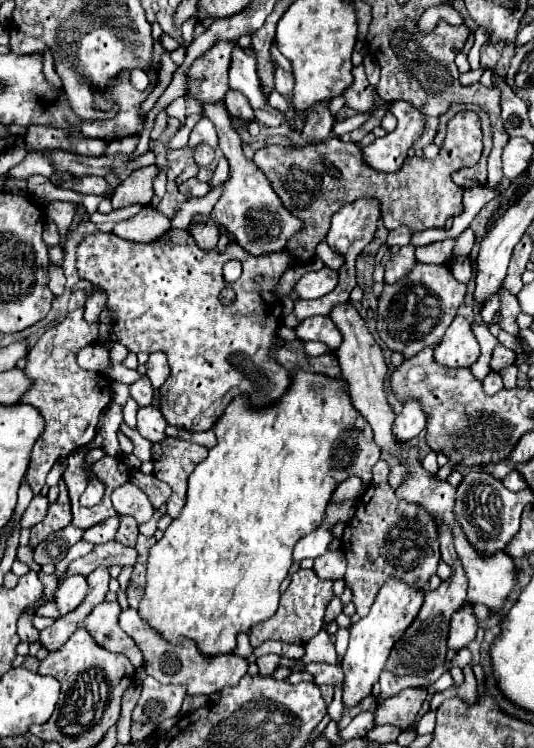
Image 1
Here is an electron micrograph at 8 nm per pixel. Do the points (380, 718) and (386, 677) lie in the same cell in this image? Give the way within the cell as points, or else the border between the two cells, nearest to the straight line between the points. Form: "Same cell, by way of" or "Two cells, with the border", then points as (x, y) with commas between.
Two cells, with the border (379, 700), (384, 700), (390, 698), (391, 696), (397, 695), (404, 689), (409, 689), (412, 687), (427, 687)

